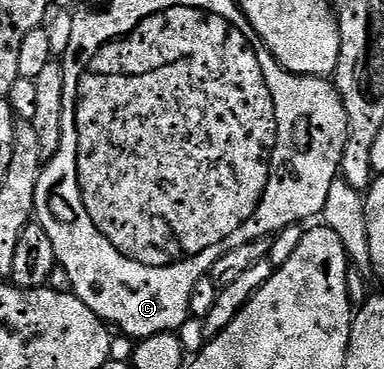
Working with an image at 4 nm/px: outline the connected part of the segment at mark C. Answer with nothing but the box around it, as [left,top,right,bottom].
[34,16,347,339]

